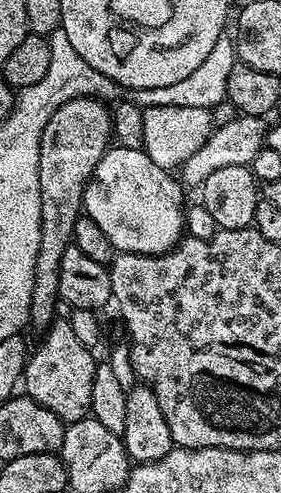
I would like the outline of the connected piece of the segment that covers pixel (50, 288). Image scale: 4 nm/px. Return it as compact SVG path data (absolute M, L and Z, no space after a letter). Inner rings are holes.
M77 97L64 103L48 119L48 127L40 135L40 255L36 257L36 279L32 283L30 325L45 331L54 324L54 308L60 305L58 276L60 259L74 240L77 219L83 216L82 200L86 184L96 171L96 163L111 148L110 132L114 121L110 118L111 106L97 97Z

